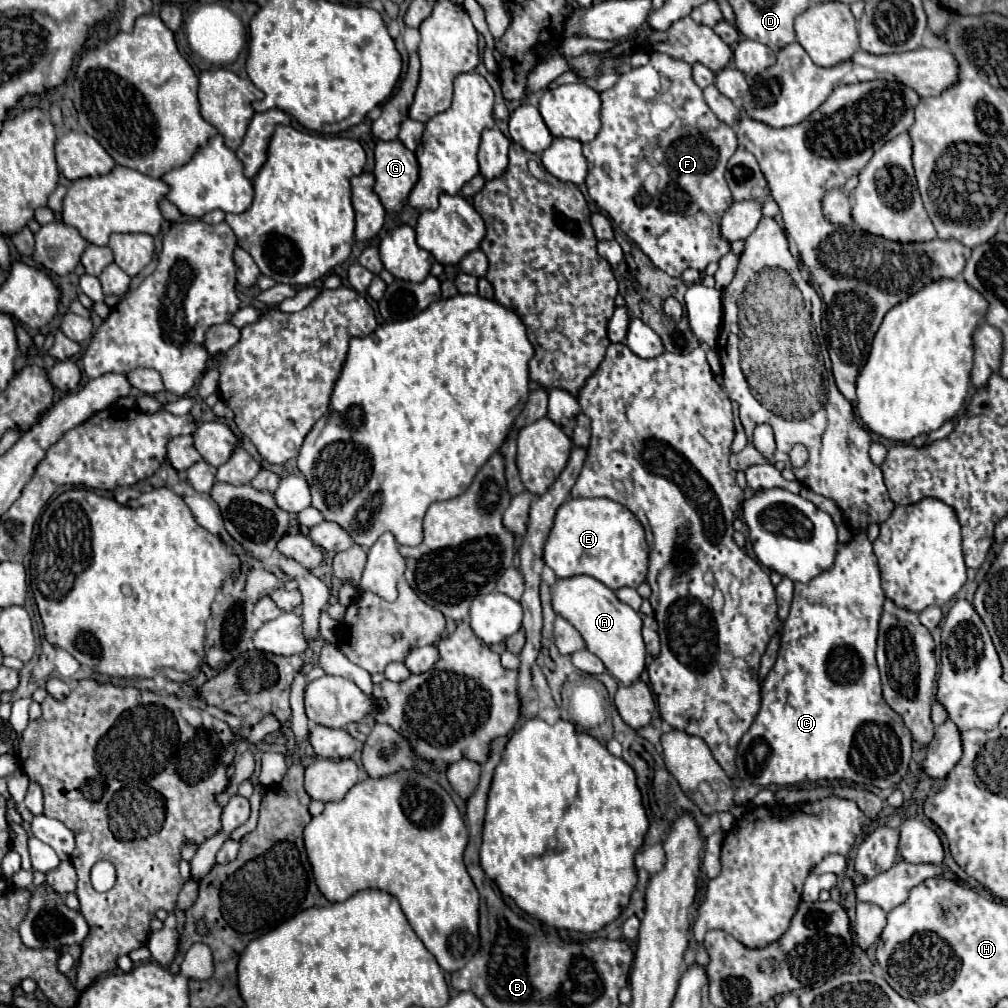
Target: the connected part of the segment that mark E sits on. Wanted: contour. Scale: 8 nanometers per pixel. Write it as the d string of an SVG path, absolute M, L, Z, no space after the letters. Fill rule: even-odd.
M575 498L561 504L543 548L543 562L557 578L591 574L611 590L623 586L637 588L645 582L647 558L649 546L645 542L643 526L625 506L609 498Z

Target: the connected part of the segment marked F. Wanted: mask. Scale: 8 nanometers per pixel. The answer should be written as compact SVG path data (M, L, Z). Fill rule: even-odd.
M653 52L649 64L621 74L613 88L601 92L603 128L595 140L583 144L583 156L589 162L589 196L649 256L649 260L669 276L681 276L685 268L705 272L709 262L719 262L719 258L729 252L729 242L719 234L719 222L733 202L723 174L727 160L737 148L737 136L727 124L721 124L717 116L713 116L691 72L689 64ZM663 78L669 80L667 88L661 84ZM657 102L669 104L675 110L675 120L665 130L655 128L651 122L651 106Z

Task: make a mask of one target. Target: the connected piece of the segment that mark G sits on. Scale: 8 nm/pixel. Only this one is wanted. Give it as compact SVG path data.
M399 140L375 146L375 192L387 212L401 212L411 188L419 180L419 164Z

